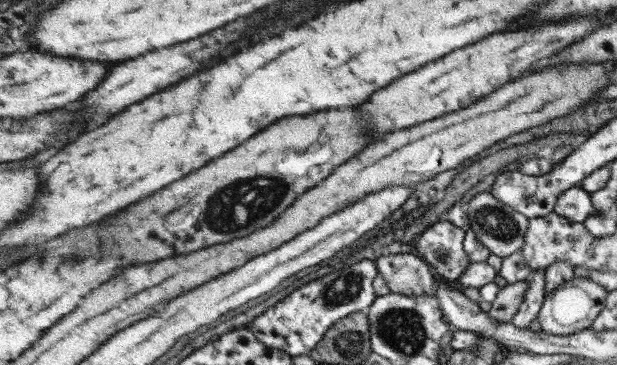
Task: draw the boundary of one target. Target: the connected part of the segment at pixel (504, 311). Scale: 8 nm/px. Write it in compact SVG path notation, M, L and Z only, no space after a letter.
M519 281L516 283L506 284L500 289L495 289L491 297L491 307L487 312L487 317L495 323L509 323L516 314L520 302L524 299L528 288L528 282Z

